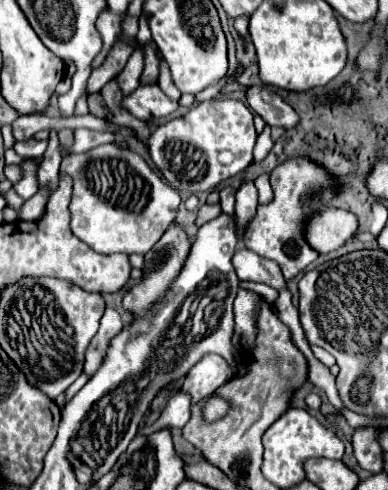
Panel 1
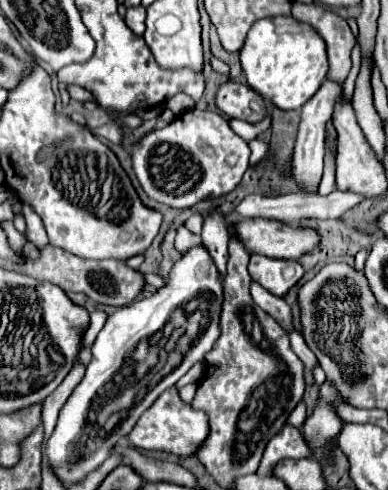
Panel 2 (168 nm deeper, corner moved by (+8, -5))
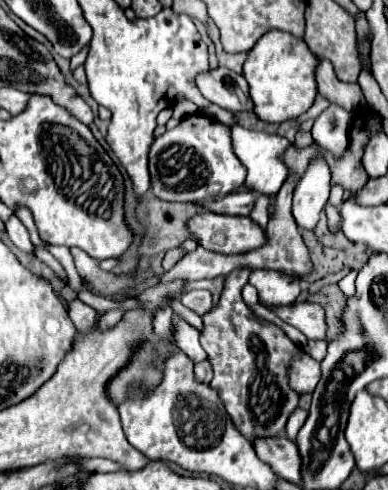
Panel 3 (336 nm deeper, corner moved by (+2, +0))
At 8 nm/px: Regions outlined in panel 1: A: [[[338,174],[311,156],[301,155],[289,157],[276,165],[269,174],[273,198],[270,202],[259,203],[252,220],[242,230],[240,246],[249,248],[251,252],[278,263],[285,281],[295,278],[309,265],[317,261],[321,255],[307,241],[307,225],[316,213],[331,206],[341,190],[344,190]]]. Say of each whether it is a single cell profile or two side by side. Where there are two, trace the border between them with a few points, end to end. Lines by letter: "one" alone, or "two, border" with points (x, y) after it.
A: one

